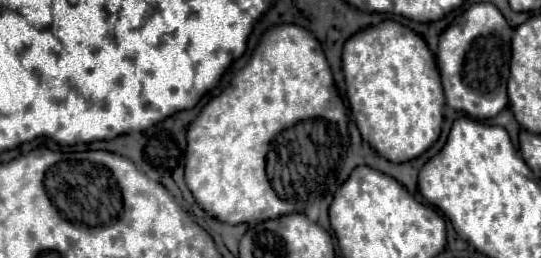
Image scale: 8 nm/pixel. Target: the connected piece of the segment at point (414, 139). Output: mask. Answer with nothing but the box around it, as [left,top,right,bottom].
[342,22,444,162]

